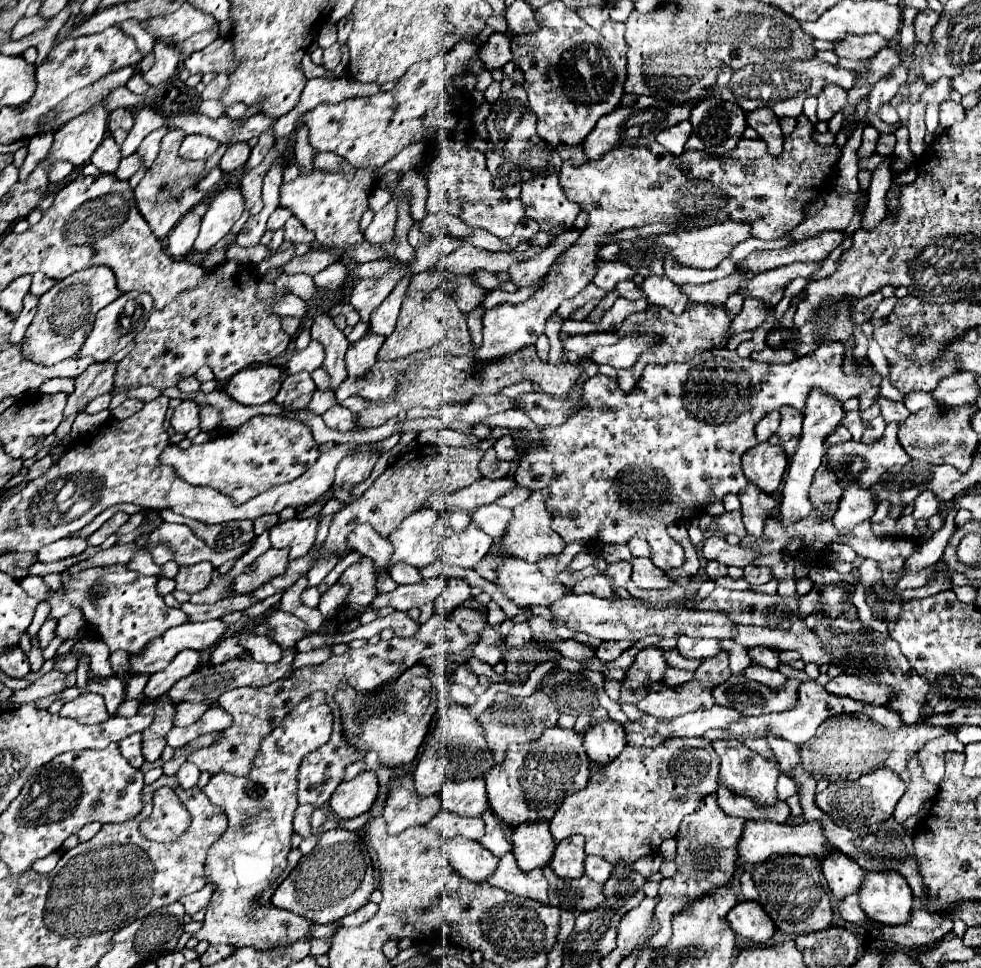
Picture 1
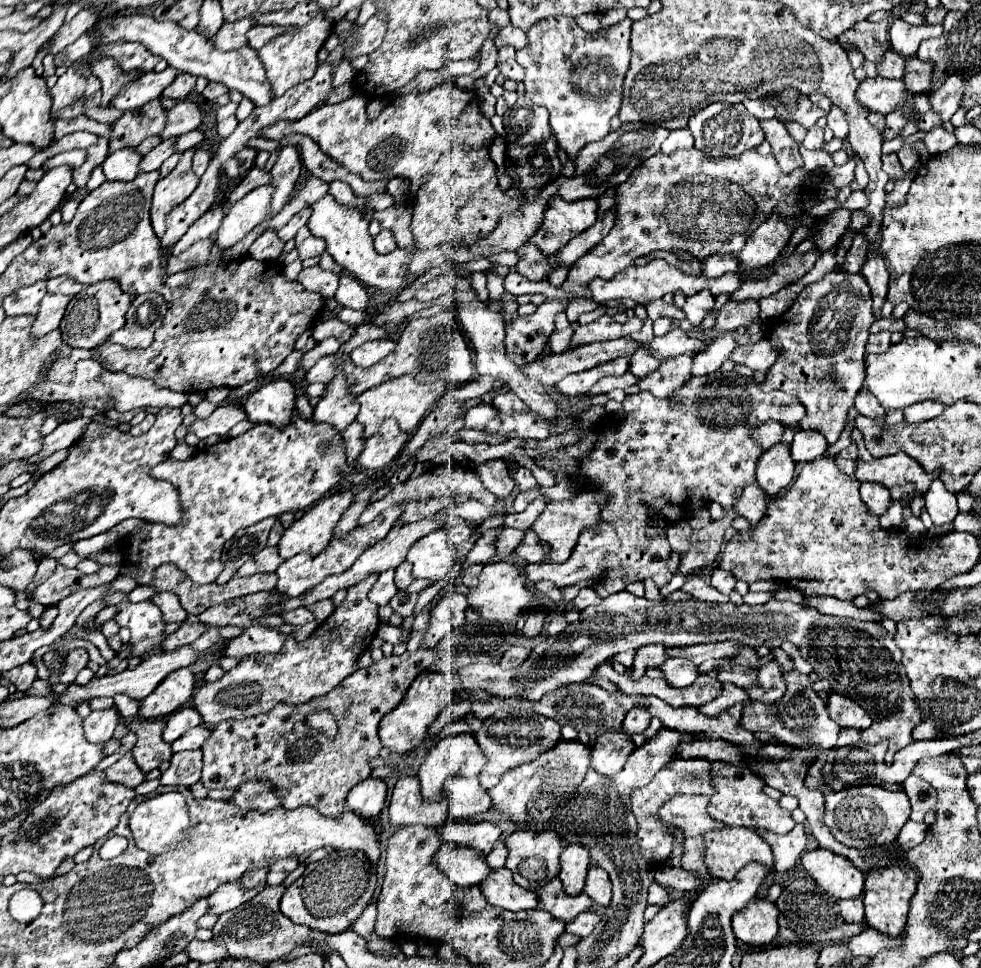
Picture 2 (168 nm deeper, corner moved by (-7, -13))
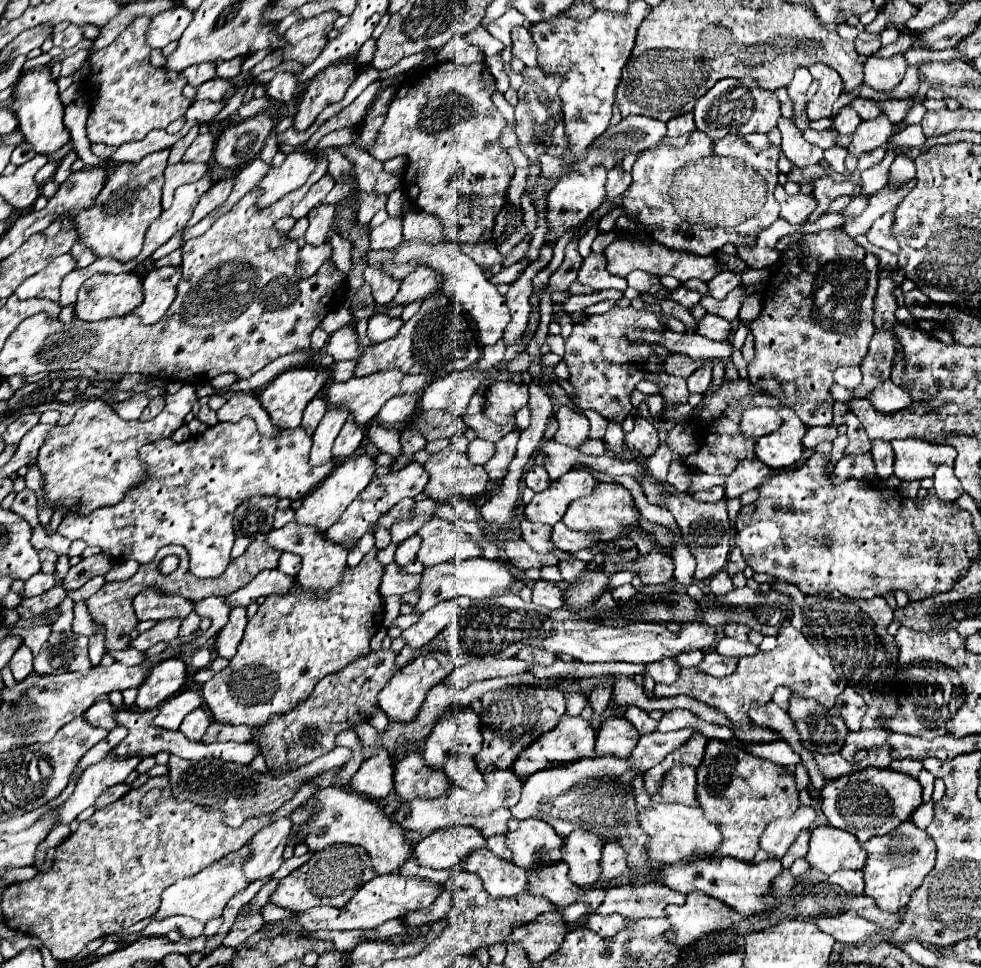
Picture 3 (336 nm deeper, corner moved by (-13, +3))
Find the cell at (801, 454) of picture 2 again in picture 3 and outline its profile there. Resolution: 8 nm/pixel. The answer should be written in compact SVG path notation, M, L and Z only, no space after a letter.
M815 426L807 428L807 434L803 438L805 448L815 448L819 442L831 442L837 438L837 428L833 426Z

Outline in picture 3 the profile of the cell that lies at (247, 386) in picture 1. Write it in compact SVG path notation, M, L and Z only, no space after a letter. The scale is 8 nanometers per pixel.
M299 366L299 368L291 368L285 370L283 374L279 374L267 388L261 390L259 400L263 404L263 408L269 412L271 420L281 426L281 428L297 428L301 424L301 416L305 406L317 396L317 392L331 382L331 374L333 374L333 366L329 368L309 368L309 366Z

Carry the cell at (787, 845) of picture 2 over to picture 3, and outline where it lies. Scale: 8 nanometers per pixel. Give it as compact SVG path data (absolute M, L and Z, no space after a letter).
M803 830L803 832L795 838L795 842L793 842L791 848L789 848L789 852L781 858L783 868L789 868L797 858L805 858L805 856L807 856L807 850L809 850L809 832L811 832L811 830Z

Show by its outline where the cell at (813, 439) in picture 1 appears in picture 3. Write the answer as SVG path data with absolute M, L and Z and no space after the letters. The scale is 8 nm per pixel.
M821 230L815 234L807 234L803 236L799 242L789 244L785 248L785 254L781 258L779 268L769 276L767 284L765 284L765 292L763 292L763 310L761 314L751 322L751 332L755 336L755 358L747 364L749 370L749 380L753 386L761 388L765 394L777 398L781 402L781 406L789 406L791 410L795 410L797 416L801 416L801 421L807 427L827 426L831 424L833 418L833 400L829 396L829 388L833 384L833 372L839 366L859 366L861 360L865 358L867 350L869 350L869 342L871 336L875 332L873 326L873 300L877 294L877 274L879 274L879 258L871 252L867 252L863 246L859 246L855 242L855 238L847 236L847 232L843 230Z

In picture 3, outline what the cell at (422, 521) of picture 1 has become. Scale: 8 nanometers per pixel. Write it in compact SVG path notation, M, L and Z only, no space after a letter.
M431 518L419 530L423 544L417 552L417 560L423 566L435 566L447 560L469 560L481 558L481 546L453 522L443 518Z

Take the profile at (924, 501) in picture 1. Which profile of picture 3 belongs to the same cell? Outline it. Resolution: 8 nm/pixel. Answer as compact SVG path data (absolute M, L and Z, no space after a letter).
M939 466L935 472L935 492L937 498L943 502L955 502L963 492L961 492L961 482L953 474L953 468L949 466Z

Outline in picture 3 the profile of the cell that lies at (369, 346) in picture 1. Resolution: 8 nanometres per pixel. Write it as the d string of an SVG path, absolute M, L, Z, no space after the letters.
M379 312L379 314L375 314L375 316L369 318L367 336L373 342L383 342L383 340L389 340L391 336L395 336L401 326L403 326L401 318L391 318L391 316Z

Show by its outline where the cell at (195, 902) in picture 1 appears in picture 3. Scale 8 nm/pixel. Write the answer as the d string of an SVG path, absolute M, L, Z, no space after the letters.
M281 818L253 836L253 840L249 842L251 856L243 864L243 872L251 882L271 876L281 866L283 848L289 838L291 826L293 824L289 818Z

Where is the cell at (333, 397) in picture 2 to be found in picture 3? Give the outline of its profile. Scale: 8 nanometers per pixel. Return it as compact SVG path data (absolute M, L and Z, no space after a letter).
M329 408L327 410L327 414L323 416L323 420L319 422L319 426L313 434L313 448L311 448L309 464L321 466L333 458L331 448L333 448L333 442L339 434L341 426L345 424L347 416L349 416L347 408Z

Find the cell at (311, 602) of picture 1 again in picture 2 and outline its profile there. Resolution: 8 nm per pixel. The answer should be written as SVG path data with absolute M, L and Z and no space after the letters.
M297 608L297 610L291 610L291 612L283 612L281 618L287 624L307 624L307 622L315 620L315 614L309 608Z

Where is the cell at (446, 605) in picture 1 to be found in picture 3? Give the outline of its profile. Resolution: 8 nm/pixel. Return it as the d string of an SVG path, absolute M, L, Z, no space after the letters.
M455 600L439 602L431 610L427 610L415 626L403 630L401 638L405 640L407 646L417 650L417 648L425 646L427 642L431 642L443 628L453 624L457 620L457 616L459 616L459 606Z

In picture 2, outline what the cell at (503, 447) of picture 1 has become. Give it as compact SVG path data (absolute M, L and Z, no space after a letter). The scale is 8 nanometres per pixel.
M517 464L515 474L513 474L513 480L515 480L515 482L517 482L517 486L521 488L521 492L531 490L531 488L537 488L537 482L535 482L535 478L533 478L531 470L527 470L525 466L519 466L519 464Z

